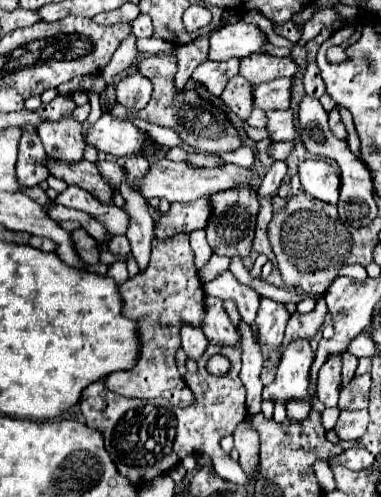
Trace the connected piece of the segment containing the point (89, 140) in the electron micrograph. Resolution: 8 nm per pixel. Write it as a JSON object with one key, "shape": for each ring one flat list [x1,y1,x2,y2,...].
{"shape":[[108,111,88,127,84,133,84,143,96,147,102,153,110,153,114,157,138,153,142,149,142,141,146,141,144,131,134,127,130,121,120,121,112,117]]}

